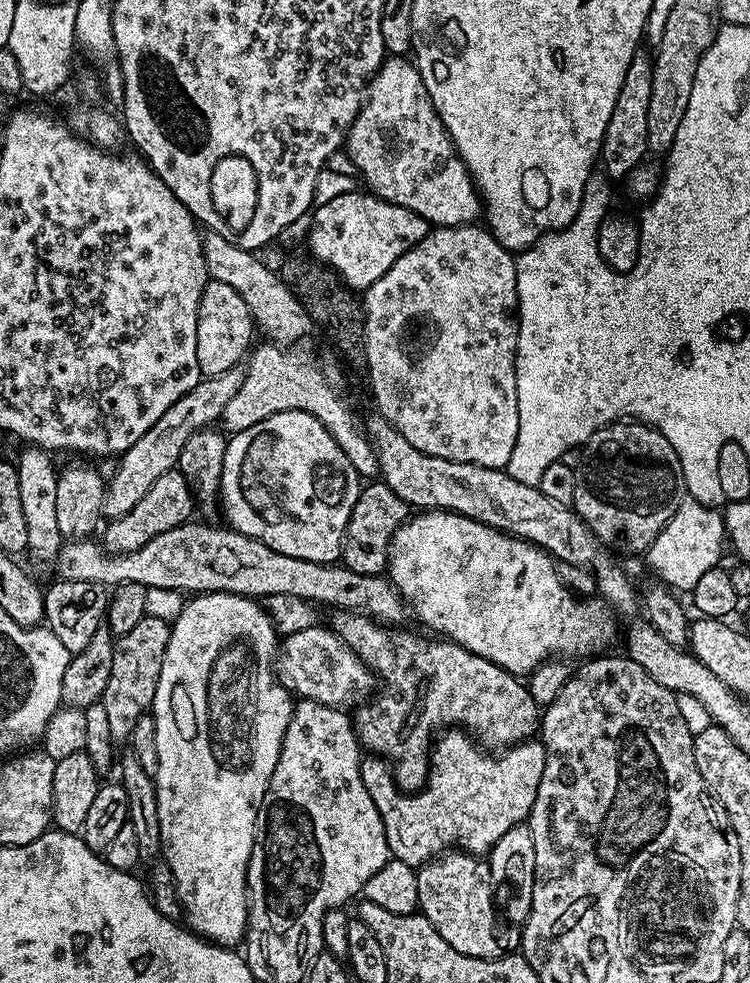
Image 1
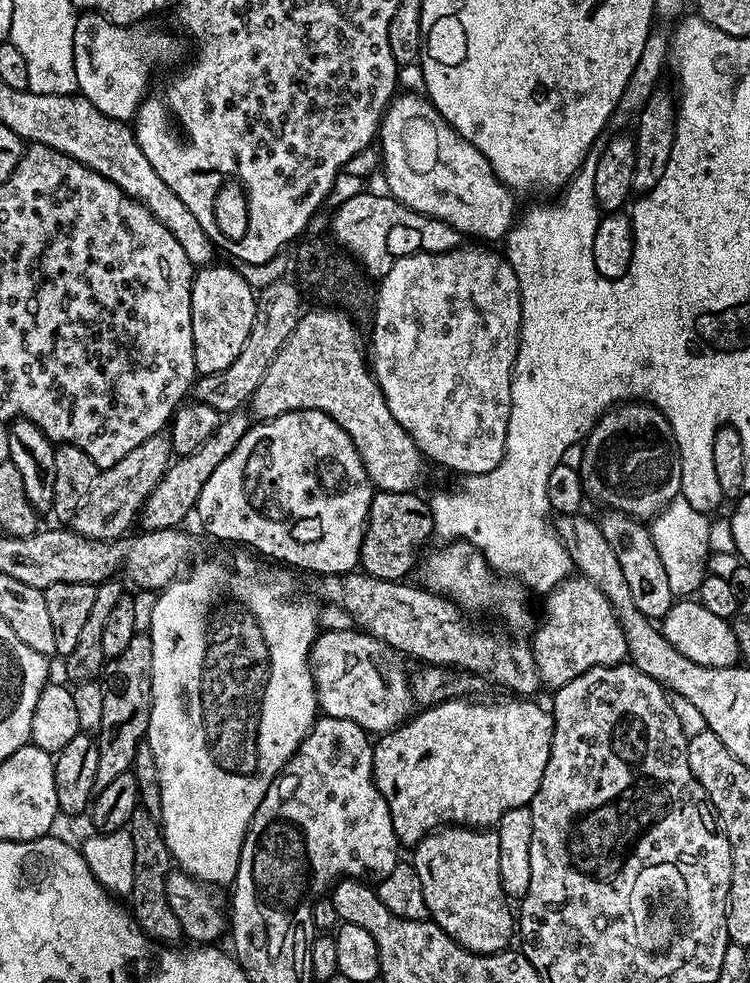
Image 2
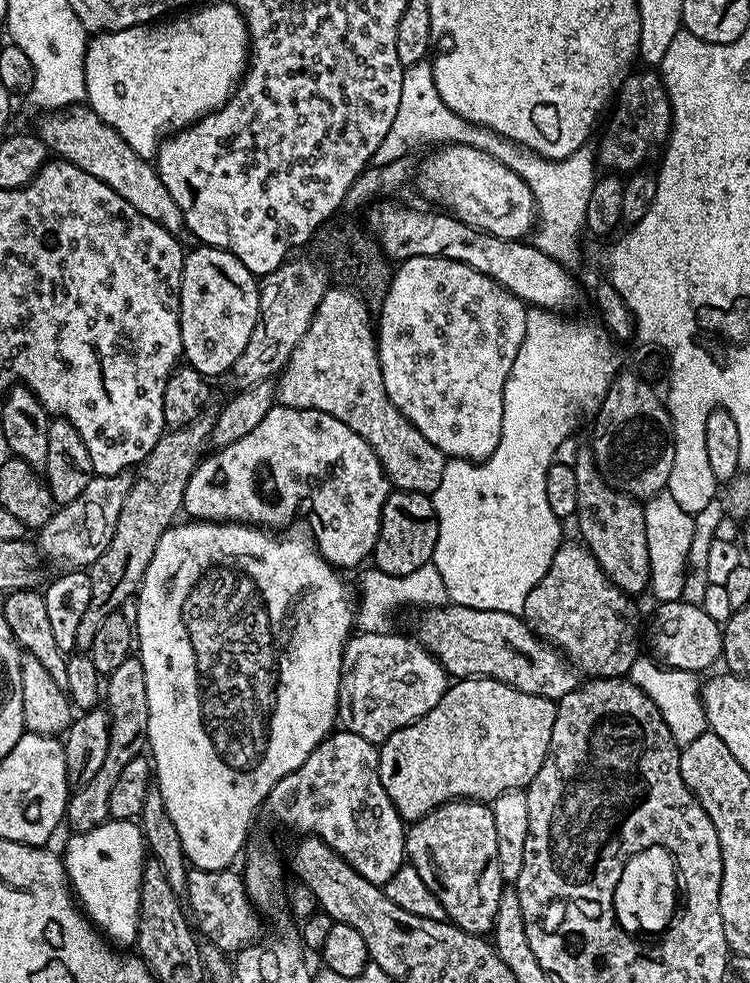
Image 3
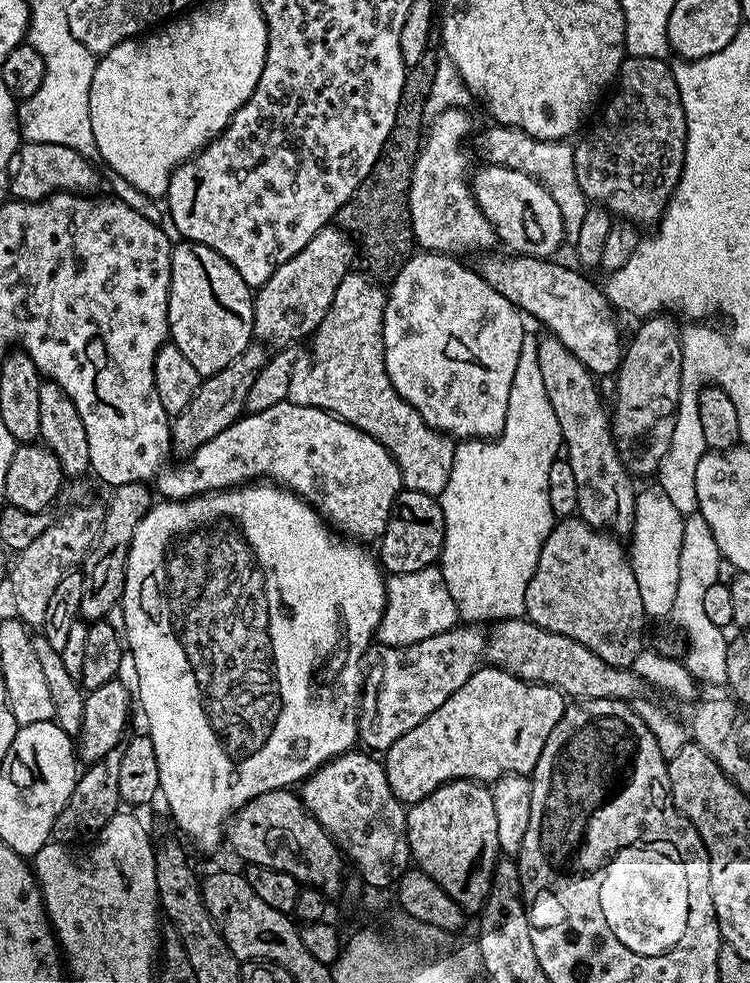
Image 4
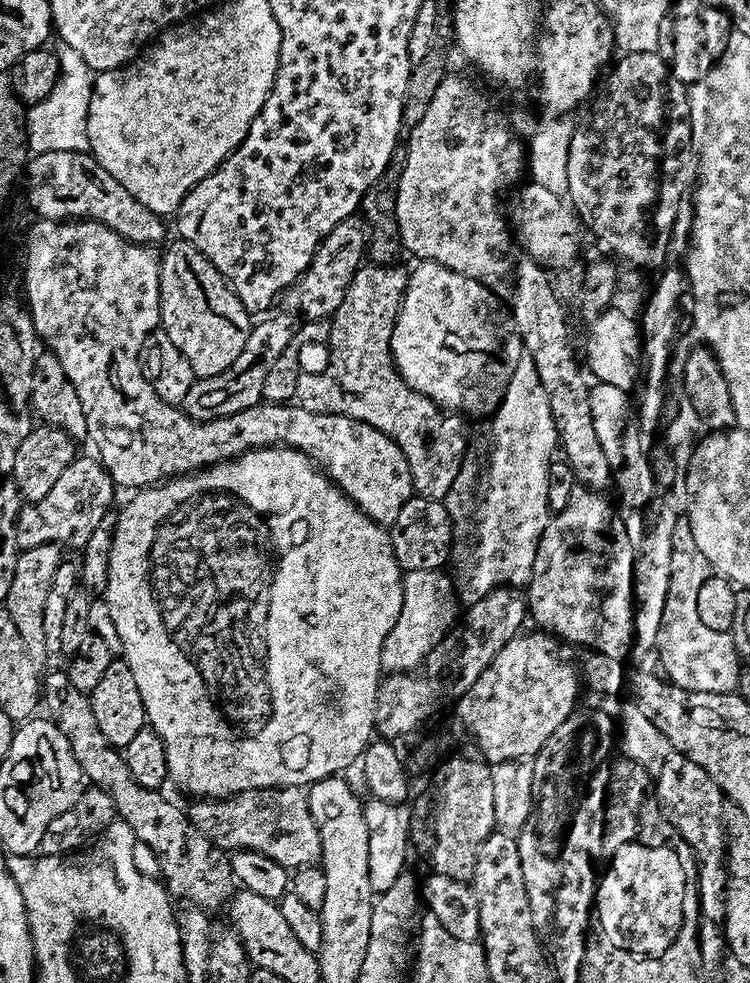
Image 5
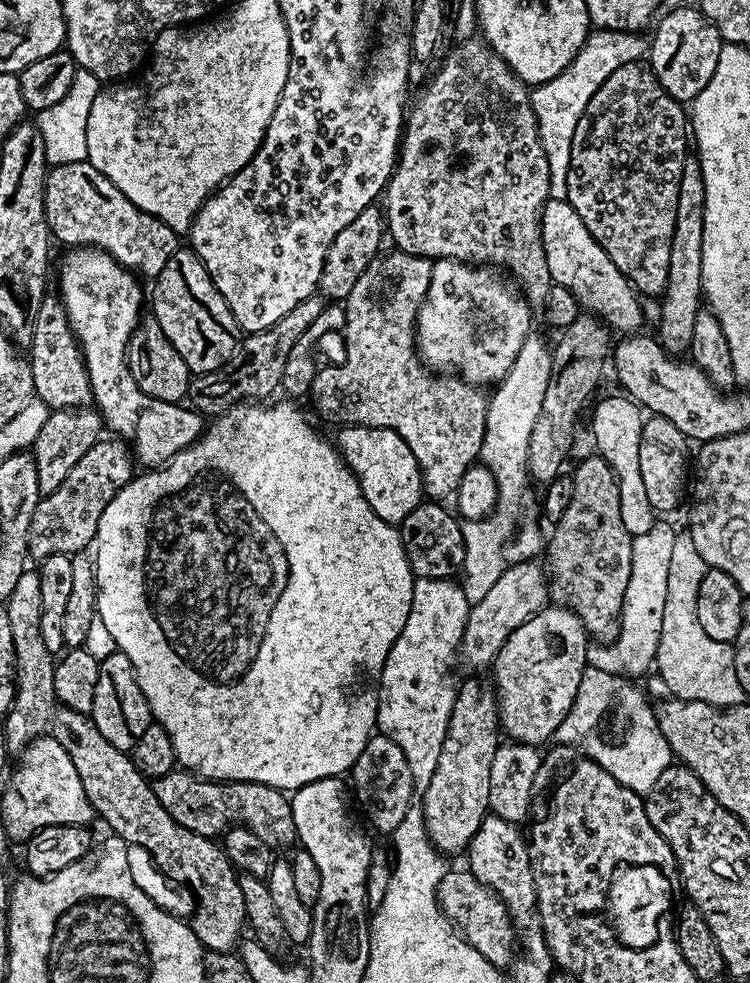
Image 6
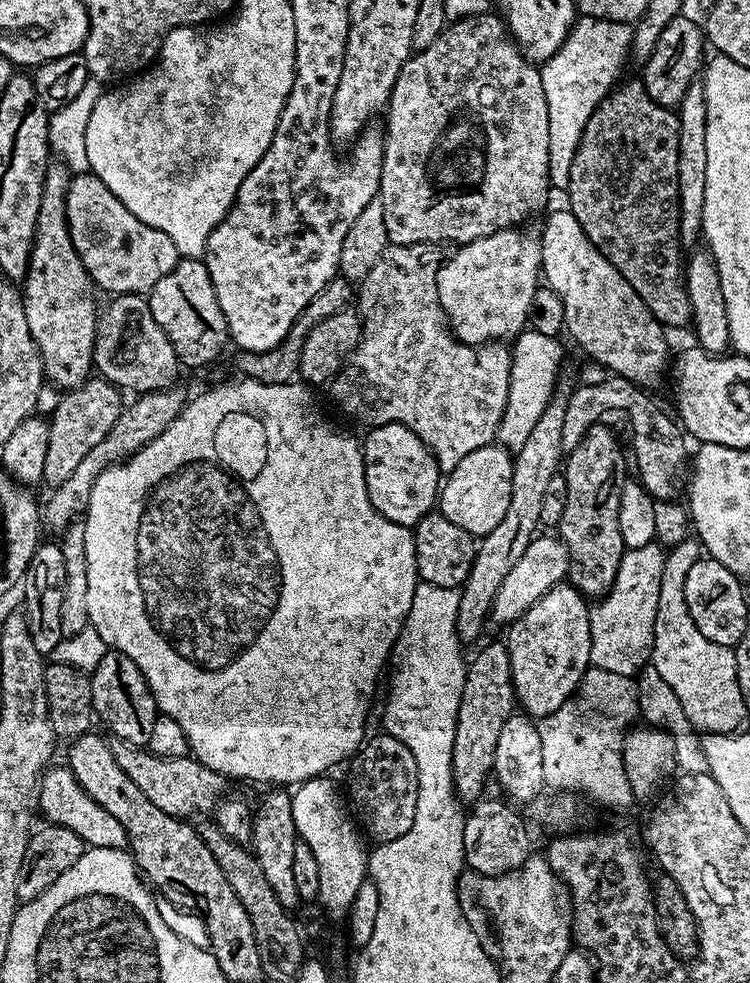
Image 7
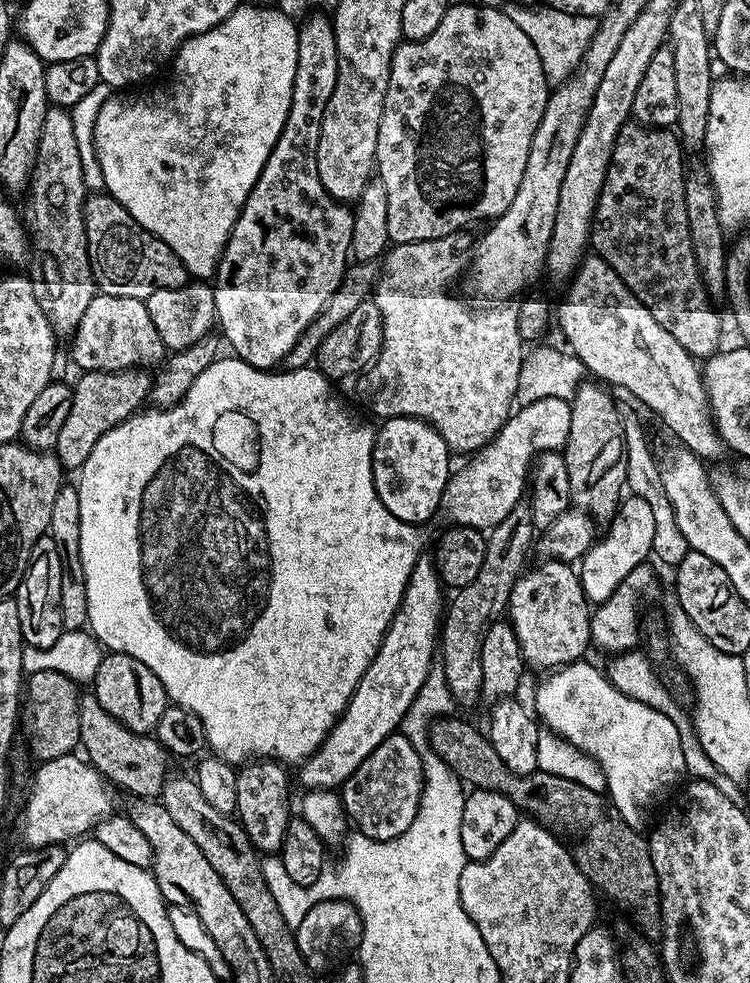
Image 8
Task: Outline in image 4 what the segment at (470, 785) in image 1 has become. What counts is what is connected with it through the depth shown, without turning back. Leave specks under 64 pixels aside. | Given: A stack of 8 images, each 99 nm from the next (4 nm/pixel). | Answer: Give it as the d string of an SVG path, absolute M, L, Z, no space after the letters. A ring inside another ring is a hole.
M481 666L467 682L458 686L458 690L454 690L454 694L450 694L450 698L446 698L446 702L442 702L442 706L438 706L438 710L434 710L434 714L430 714L422 722L418 722L418 726L414 726L414 730L406 730L406 734L402 734L402 738L398 738L398 742L394 742L394 746L390 746L387 752L383 753L382 763L386 770L386 778L390 782L390 790L399 798L401 804L411 806L444 784L449 784L451 780L495 782L504 776L528 776L535 770L538 758L542 754L542 746L546 746L546 738L550 738L550 730L554 730L554 726L558 726L565 707L566 697L557 688L552 688L548 684L531 684L495 666Z

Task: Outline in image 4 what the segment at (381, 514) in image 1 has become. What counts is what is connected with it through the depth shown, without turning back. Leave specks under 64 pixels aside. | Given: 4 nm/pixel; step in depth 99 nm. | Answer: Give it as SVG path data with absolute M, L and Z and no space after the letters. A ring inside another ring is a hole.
M401 490L379 544L378 560L385 573L414 574L414 570L433 567L444 549L444 515L439 499L430 494L418 494L418 490Z

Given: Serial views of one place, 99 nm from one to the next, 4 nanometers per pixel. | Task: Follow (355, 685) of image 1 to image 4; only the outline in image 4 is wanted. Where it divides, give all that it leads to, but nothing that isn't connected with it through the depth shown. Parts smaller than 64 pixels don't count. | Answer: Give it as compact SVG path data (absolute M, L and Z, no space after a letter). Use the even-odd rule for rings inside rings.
M457 626L408 648L381 647L376 661L371 661L362 689L359 743L373 753L383 754L406 730L414 730L418 722L434 714L481 667L486 636L480 630L476 626Z

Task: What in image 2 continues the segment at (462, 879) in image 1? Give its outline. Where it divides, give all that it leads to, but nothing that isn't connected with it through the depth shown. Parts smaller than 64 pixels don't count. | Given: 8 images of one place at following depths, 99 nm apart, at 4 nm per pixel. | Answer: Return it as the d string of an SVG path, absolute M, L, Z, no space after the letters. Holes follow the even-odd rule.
M441 826L431 834L422 837L411 849L410 863L414 866L414 870L418 870L418 879L422 882L422 894L426 898L426 906L428 907L428 915L432 923L437 924L450 938L454 938L456 944L460 944L466 950L471 952L481 952L483 956L489 956L491 952L503 952L509 947L508 944L513 943L514 933L517 931L518 924L514 919L514 908L510 905L509 897L504 895L502 890L502 874L498 870L498 838L495 831L485 830L482 828L469 828L467 826Z

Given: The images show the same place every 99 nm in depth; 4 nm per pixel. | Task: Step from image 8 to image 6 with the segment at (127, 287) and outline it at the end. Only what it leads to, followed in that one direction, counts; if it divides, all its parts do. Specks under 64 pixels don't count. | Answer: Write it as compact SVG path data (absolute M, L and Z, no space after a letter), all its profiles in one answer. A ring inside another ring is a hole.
M87 160L49 167L48 174L44 177L44 213L51 235L55 239L57 236L64 246L100 248L129 272L141 277L155 278L182 244L181 237L173 228L134 206L134 202L130 202L130 198L126 198L126 194L122 194L122 190L118 190L118 186L110 182L110 178L106 178L106 174L102 174Z

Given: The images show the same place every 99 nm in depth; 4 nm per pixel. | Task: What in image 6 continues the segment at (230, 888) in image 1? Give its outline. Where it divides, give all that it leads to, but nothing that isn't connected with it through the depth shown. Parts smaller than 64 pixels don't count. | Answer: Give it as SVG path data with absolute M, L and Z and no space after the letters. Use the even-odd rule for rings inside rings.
M245 402L235 404L228 412L215 417L200 433L200 437L181 452L172 457L167 464L144 470L137 475L122 490L114 494L114 498L104 506L102 518L98 522L98 530L94 541L94 567L96 569L96 615L100 616L110 630L118 651L126 654L136 671L138 686L142 686L142 694L146 694L146 702L152 711L152 719L162 725L166 734L170 734L170 742L174 746L176 763L181 769L195 772L197 776L203 776L205 780L245 780L246 782L258 782L271 788L281 790L295 790L306 786L310 782L318 782L327 776L343 777L351 773L354 762L358 762L358 754L366 746L366 742L377 731L376 711L380 701L380 675L386 666L386 658L398 642L398 634L402 634L402 626L406 626L406 618L410 614L412 605L412 585L414 577L412 567L406 558L406 550L400 541L400 533L391 524L387 524L366 502L366 498L360 489L360 483L356 476L344 463L344 457L340 455L335 443L331 439L323 440L314 429L308 425L308 420L292 404L268 404L272 402Z

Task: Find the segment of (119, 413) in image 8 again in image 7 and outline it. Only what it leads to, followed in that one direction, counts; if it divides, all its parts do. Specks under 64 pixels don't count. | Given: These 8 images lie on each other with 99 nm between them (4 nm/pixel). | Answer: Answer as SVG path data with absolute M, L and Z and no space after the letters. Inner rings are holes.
M89 378L78 388L71 389L67 394L61 395L60 404L50 415L48 433L50 440L46 446L46 470L43 483L45 485L59 486L78 470L82 458L110 434L114 422L118 422L122 411L120 404L121 389L115 384L108 383L103 378Z

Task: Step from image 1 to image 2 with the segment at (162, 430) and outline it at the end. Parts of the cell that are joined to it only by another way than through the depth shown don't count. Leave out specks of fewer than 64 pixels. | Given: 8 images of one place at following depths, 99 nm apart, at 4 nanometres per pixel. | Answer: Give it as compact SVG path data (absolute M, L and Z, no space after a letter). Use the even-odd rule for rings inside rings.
M291 279L289 280L276 280L273 284L266 285L264 289L259 289L254 326L250 326L250 338L246 346L242 346L242 354L238 354L238 358L234 358L234 362L230 362L226 370L218 370L218 374L200 376L195 381L195 399L199 403L209 404L221 414L227 414L243 409L251 401L254 390L258 390L258 382L266 378L266 370L270 370L270 362L278 358L278 350L282 350L282 346L296 329L296 324L302 315L301 289ZM167 431L146 438L142 446L134 446L134 450L130 450L122 462L103 469L97 475L90 494L80 503L80 509L71 518L71 531L91 540L121 539L131 529L128 527L137 523L141 508L173 460L172 437Z

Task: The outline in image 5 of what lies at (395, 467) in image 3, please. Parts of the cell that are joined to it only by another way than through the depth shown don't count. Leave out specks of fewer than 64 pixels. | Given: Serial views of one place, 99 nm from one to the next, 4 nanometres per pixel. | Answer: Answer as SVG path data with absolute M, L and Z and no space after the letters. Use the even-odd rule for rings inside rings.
M368 262L354 274L341 306L330 318L332 333L328 335L327 347L332 348L332 353L328 356L328 369L317 378L316 396L306 400L306 407L312 412L333 412L339 416L349 416L374 426L379 432L385 432L402 450L402 454L406 454L413 493L443 502L450 494L450 486L454 486L454 478L458 478L464 457L469 451L468 436L464 433L466 420L463 415L441 408L430 398L406 386L398 374L396 363L392 361L394 322L398 318L400 303L408 285L408 272L396 267L395 263Z

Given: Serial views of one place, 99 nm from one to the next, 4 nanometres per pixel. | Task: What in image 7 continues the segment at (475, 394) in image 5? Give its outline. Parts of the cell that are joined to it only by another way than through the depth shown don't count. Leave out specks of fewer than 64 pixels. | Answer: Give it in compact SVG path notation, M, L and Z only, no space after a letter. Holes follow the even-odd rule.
M519 231L493 232L492 235L472 240L469 244L461 244L449 260L447 257L441 263L440 272L436 275L440 309L457 340L473 346L500 342L503 341L503 336L515 337L529 323L532 299L542 280L540 242L535 235L519 236L516 232Z

